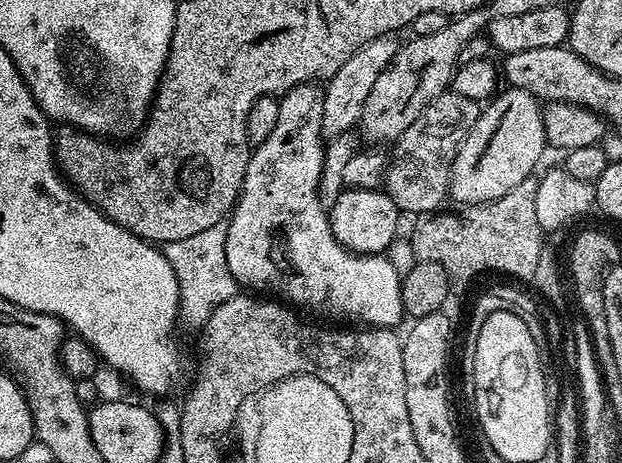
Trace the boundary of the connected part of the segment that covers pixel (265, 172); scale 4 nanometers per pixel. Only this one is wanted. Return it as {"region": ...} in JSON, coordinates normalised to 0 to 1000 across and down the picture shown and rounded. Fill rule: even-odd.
{"region":[[[508,177],[482,179],[477,188],[468,190],[450,207],[449,261],[442,261],[442,279],[436,279],[436,296],[429,296],[429,305],[415,309],[405,320],[394,389],[387,402],[387,419],[383,421],[381,438],[375,445],[373,458],[365,473],[365,575],[376,594],[376,605],[389,622],[407,624],[400,620],[421,620],[421,624],[426,626],[421,631],[437,633],[441,639],[450,641],[453,648],[463,650],[466,657],[476,659],[479,665],[498,663],[503,672],[524,672],[529,680],[550,680],[555,689],[576,689],[576,693],[580,695],[576,700],[580,702],[632,711],[640,704],[637,698],[641,695],[643,689],[648,689],[648,683],[651,680],[651,670],[645,657],[645,594],[640,587],[638,572],[632,570],[617,549],[572,551],[571,544],[559,542],[559,538],[539,512],[539,503],[532,503],[529,458],[523,445],[516,441],[516,419],[510,415],[516,376],[519,374],[519,352],[523,348],[523,309],[519,307],[516,287],[521,216],[521,186],[511,184]]]}

